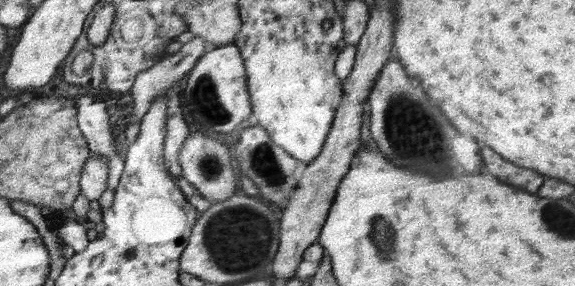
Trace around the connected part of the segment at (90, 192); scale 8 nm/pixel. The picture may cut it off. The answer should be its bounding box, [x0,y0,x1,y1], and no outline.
[82,154,110,200]

